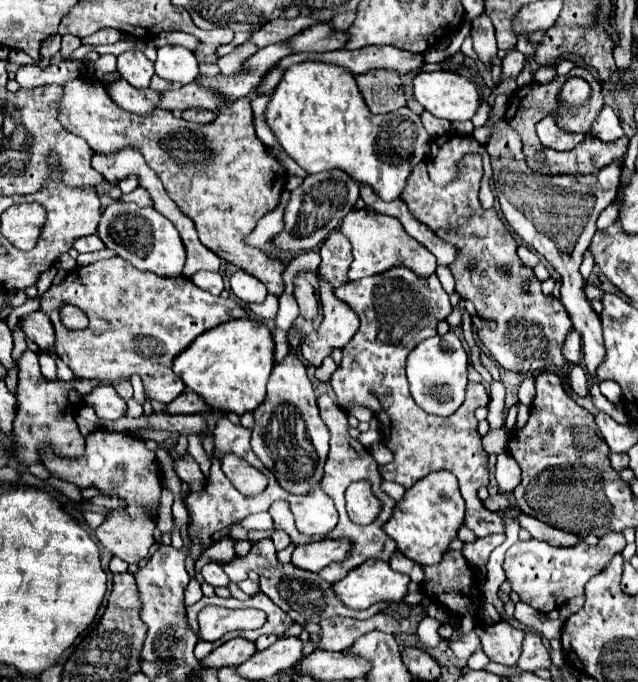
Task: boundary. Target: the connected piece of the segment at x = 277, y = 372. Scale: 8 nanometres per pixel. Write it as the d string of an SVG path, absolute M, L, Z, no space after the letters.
M292 350L286 358L274 364L266 400L254 412L252 428L252 450L264 462L264 466L276 476L280 486L292 494L306 494L320 486L324 476L324 462L328 454L328 428L318 416L316 394L308 380L306 366Z

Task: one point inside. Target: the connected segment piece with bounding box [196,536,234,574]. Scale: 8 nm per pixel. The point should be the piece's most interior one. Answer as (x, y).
(224, 550)

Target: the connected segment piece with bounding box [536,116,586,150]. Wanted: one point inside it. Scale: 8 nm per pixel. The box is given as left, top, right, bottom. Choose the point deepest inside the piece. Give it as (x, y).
(547, 131)

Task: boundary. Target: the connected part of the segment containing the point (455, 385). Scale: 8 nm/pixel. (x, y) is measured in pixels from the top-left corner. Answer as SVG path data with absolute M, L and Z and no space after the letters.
M454 332L422 340L410 352L406 362L406 378L410 382L410 394L414 396L414 402L428 414L436 416L454 414L464 402L464 390L468 384L466 368L468 368L468 354Z

